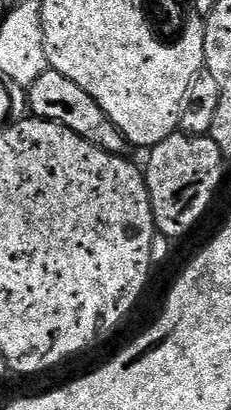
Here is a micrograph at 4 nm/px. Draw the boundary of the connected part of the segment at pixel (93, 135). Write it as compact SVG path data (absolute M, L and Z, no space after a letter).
M48 68L40 75L38 81L32 83L26 97L29 112L38 119L50 120L58 123L72 132L78 133L84 140L96 148L111 153L124 155L128 149L128 142L123 133L108 117L105 111L80 85L71 81L57 70Z

